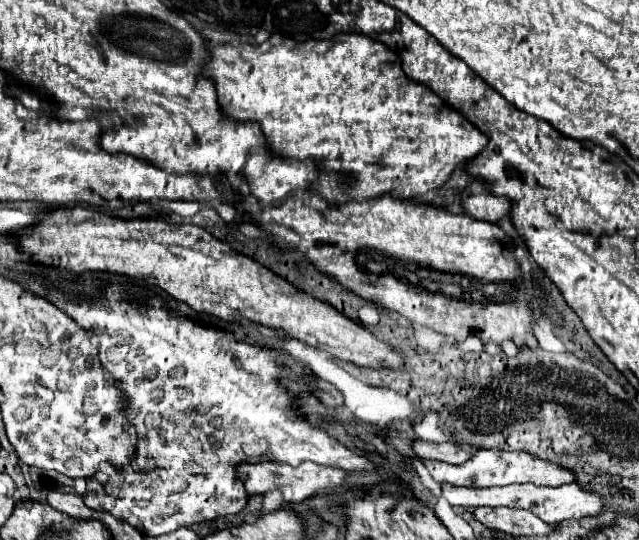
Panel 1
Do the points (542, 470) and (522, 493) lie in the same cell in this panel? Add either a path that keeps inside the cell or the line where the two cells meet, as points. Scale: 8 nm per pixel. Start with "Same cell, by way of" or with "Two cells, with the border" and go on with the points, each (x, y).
Two cells, with the border (444, 484), (447, 483), (460, 487), (490, 488), (516, 483), (533, 483), (535, 486), (542, 487), (556, 487), (556, 485), (574, 483)

